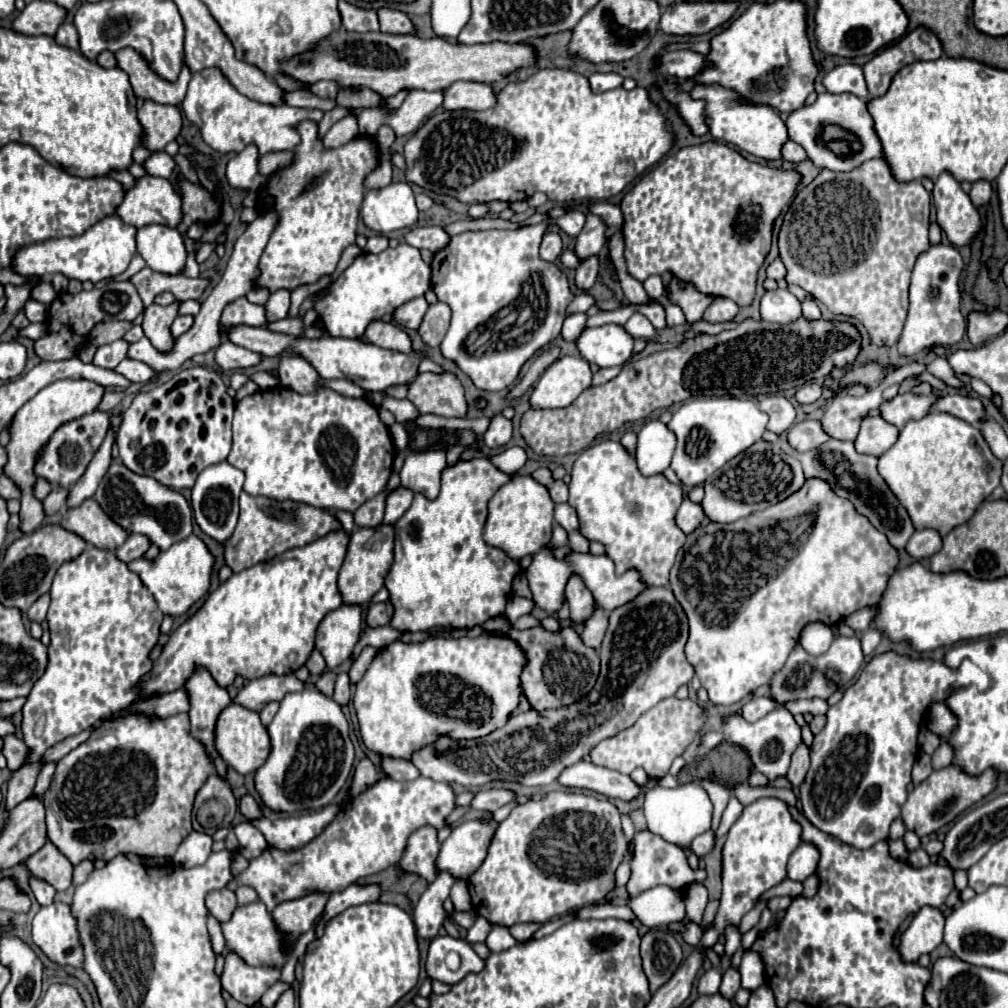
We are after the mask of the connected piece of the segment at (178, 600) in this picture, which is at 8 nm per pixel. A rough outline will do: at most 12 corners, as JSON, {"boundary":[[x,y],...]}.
{"boundary":[[196,536],[128,564],[160,610],[184,614],[210,588]]}

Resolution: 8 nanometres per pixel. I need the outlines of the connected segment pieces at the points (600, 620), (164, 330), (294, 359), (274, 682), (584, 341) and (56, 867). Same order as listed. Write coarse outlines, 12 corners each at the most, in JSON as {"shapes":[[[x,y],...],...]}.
{"shapes":[[[594,602],[580,636],[598,650],[608,628],[608,614]],[[180,300],[144,308],[142,330],[158,350],[170,350],[170,324]],[[298,354],[280,358],[282,386],[298,394],[320,390],[320,374]],[[294,676],[250,680],[234,698],[254,712],[304,684]],[[618,324],[584,328],[576,348],[600,368],[620,366],[634,338]],[[52,842],[24,864],[58,892],[72,884],[72,864]]]}

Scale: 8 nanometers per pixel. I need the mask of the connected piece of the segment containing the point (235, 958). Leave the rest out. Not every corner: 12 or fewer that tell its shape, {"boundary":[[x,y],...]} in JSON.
{"boundary":[[226,954],[222,988],[254,1006],[278,982],[276,968]]}

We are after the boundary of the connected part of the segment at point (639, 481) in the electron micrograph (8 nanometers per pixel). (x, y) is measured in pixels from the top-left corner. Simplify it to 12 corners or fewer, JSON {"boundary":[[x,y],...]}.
{"boundary":[[620,442],[578,456],[568,504],[622,574],[666,586],[680,486]]}

